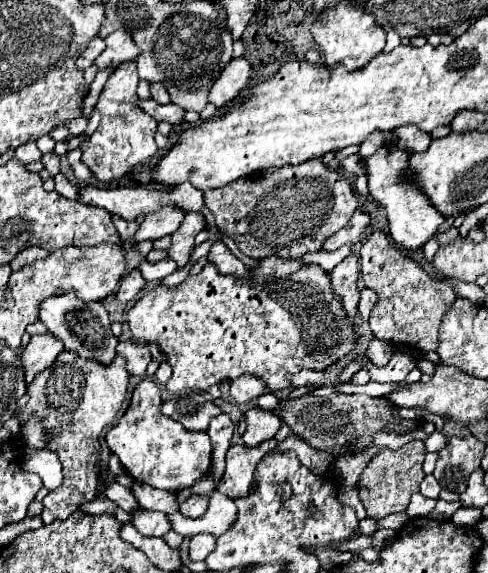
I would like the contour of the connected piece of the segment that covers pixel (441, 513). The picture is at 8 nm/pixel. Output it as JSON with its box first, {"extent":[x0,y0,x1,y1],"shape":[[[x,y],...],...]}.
{"extent":[430,499,461,520],"shape":[[[439,499],[435,508],[430,513],[430,518],[436,518],[437,520],[449,519],[451,515],[461,507],[461,502],[447,502]]]}

